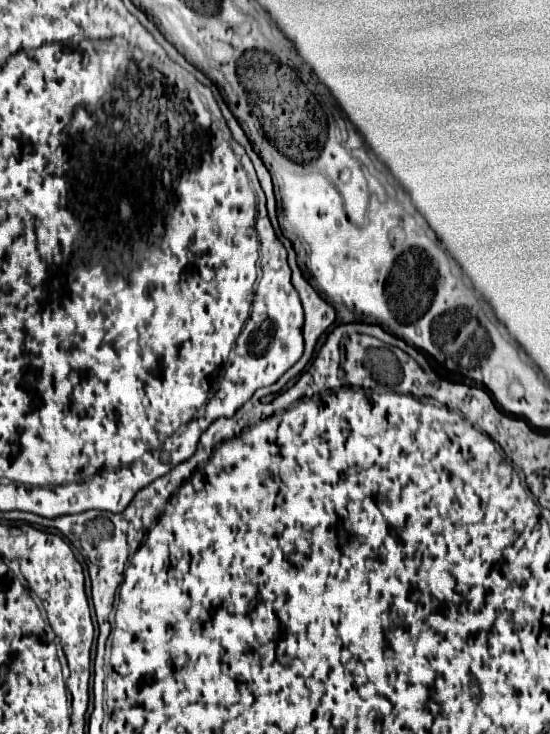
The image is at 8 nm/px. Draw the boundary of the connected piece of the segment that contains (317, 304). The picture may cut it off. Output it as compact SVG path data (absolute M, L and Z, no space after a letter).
M268 212L268 216L274 228L276 236L283 243L284 247L287 250L287 253L288 253L287 260L292 271L291 281L294 288L299 294L299 297L301 299L301 303L303 306L304 324L303 324L302 332L303 332L303 338L304 338L304 352L302 354L302 358L300 358L300 360L298 360L298 362L296 362L296 364L294 364L294 366L292 366L292 368L290 368L290 370L288 370L288 372L286 372L286 374L284 374L284 376L282 376L282 378L280 378L278 382L276 382L276 384L272 384L271 386L256 390L256 392L251 397L252 404L256 404L256 402L261 402L261 398L263 396L266 396L268 394L274 394L274 392L280 392L280 390L282 390L282 388L286 386L286 382L288 382L290 378L294 378L294 376L298 376L298 374L300 374L300 370L305 369L306 365L309 363L309 361L312 359L314 355L316 340L320 338L320 334L322 334L322 332L324 332L324 330L326 330L326 328L328 328L328 326L330 326L330 324L332 324L332 322L334 322L336 318L336 312L334 308L330 304L328 304L328 302L324 302L324 300L320 298L318 293L312 288L312 286L306 281L306 279L302 275L302 272L296 261L296 253L293 249L293 246L291 242L283 236L281 232L281 229L279 227L279 223L277 220L277 214L276 216L270 216L270 212Z

